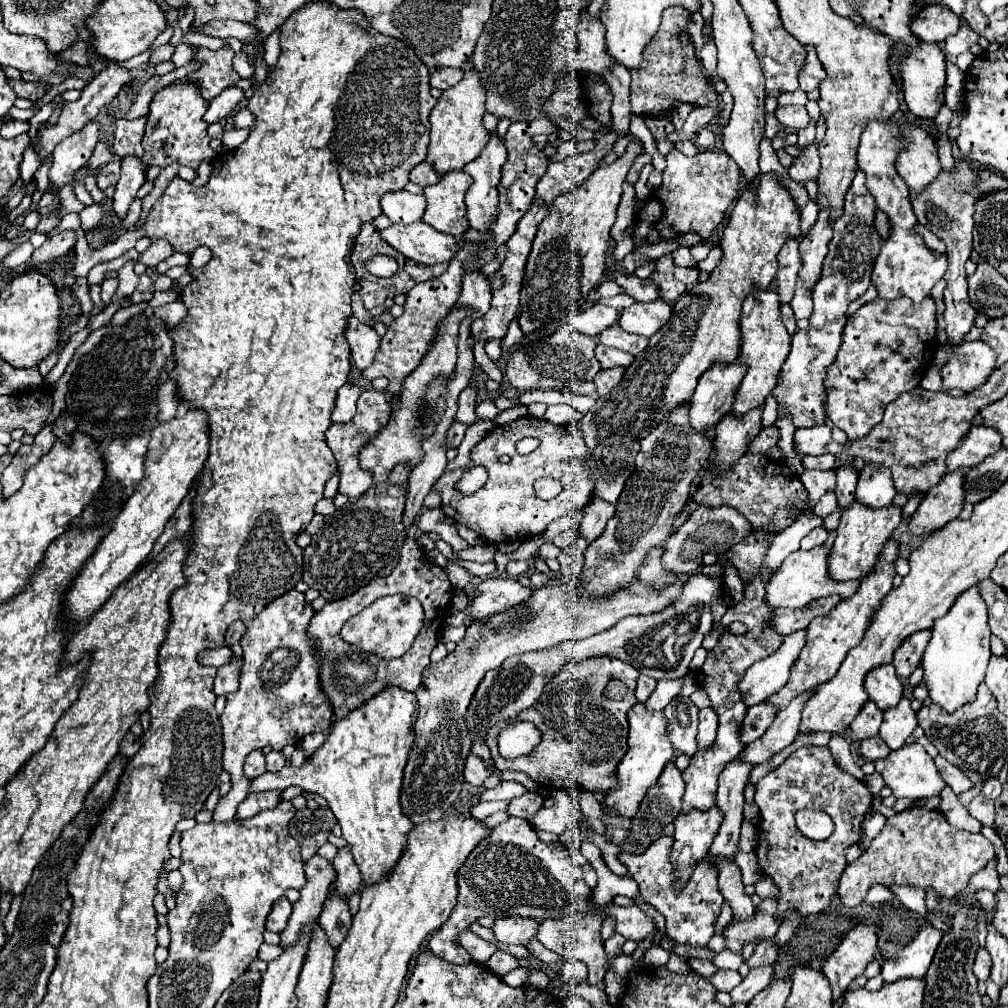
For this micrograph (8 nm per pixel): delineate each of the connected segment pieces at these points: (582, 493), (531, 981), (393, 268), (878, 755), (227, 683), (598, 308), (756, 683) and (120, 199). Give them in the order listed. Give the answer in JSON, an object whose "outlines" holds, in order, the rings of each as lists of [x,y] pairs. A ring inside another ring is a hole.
{"outlines":[[[[522,417],[522,419],[516,419],[516,421],[500,425],[500,427],[496,425],[472,449],[472,461],[468,465],[468,469],[482,465],[488,471],[488,481],[476,493],[462,495],[456,489],[456,483],[460,481],[464,469],[444,473],[436,483],[436,487],[442,493],[442,511],[452,521],[482,535],[486,541],[506,543],[510,539],[516,541],[516,539],[526,539],[528,535],[538,535],[554,519],[580,511],[582,507],[588,505],[594,483],[588,477],[582,455],[586,455],[586,445],[584,445],[580,429],[572,423],[554,425],[546,419]],[[524,437],[538,437],[542,443],[530,455],[520,455],[516,451],[516,443]],[[500,455],[510,455],[510,463],[502,465],[498,461]],[[540,477],[552,477],[552,479],[562,481],[560,495],[550,501],[538,499],[534,493],[534,481]]],[[[532,971],[532,975],[530,975],[530,977],[528,977],[528,981],[526,981],[526,987],[546,989],[546,987],[548,987],[548,983],[550,983],[550,979],[548,979],[548,975],[546,975],[546,973],[542,973],[542,971]]],[[[376,255],[372,261],[368,261],[368,269],[372,275],[378,277],[392,277],[398,271],[398,263],[392,257],[384,257],[384,255]]],[[[872,737],[872,741],[862,741],[860,745],[860,753],[864,759],[870,759],[870,761],[876,761],[876,759],[884,759],[888,757],[890,749],[888,745],[884,745],[884,741],[880,741],[880,737]]],[[[232,655],[230,663],[226,663],[218,669],[218,675],[216,675],[216,681],[214,681],[216,695],[226,695],[226,693],[232,693],[232,691],[238,689],[240,669],[242,669],[242,657],[236,657],[236,655]]],[[[594,305],[586,311],[578,311],[570,319],[572,319],[572,327],[576,331],[596,339],[604,329],[618,323],[618,311],[612,307],[606,307],[606,305]]],[[[806,631],[790,633],[784,637],[784,645],[780,645],[780,649],[772,657],[756,661],[752,667],[746,669],[738,687],[746,707],[766,701],[772,693],[784,687],[790,677],[790,667],[794,665],[800,649],[804,647],[804,641]]],[[[126,157],[122,161],[122,177],[116,185],[114,203],[112,203],[112,209],[120,221],[126,217],[130,203],[136,199],[138,189],[144,185],[146,181],[144,173],[146,173],[146,165],[138,157]]]]}

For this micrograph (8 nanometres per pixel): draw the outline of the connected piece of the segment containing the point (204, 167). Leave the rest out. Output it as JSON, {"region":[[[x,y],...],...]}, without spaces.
{"region":[[[204,160],[200,166],[196,169],[197,177],[192,181],[192,184],[196,187],[204,186],[213,170],[210,160]]]}

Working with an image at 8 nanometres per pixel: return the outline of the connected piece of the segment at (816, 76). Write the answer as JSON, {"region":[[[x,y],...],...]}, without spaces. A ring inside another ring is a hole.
{"region":[[[806,47],[806,51],[808,51],[808,63],[806,63],[804,69],[800,71],[800,89],[802,89],[804,93],[810,93],[810,91],[818,89],[820,83],[826,79],[826,71],[824,71],[824,67],[820,65],[814,49],[808,49],[808,47]]]}

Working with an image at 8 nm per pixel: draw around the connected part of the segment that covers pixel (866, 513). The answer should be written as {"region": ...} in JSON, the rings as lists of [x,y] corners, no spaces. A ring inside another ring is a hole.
{"region":[[[854,501],[852,509],[844,513],[836,529],[838,535],[828,553],[828,577],[834,581],[850,581],[868,575],[874,569],[880,551],[884,549],[886,541],[892,537],[900,521],[902,521],[902,513],[894,505],[888,505],[884,509],[864,509],[864,505],[856,505]]]}

